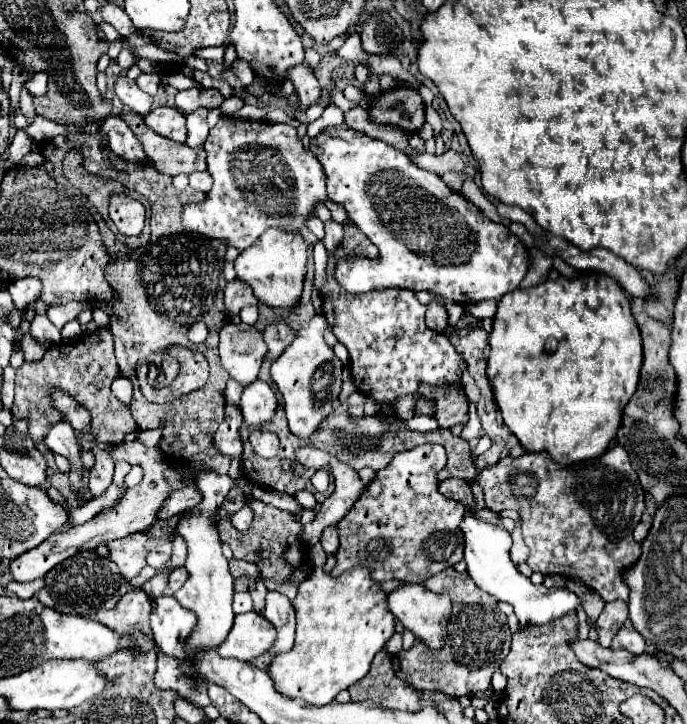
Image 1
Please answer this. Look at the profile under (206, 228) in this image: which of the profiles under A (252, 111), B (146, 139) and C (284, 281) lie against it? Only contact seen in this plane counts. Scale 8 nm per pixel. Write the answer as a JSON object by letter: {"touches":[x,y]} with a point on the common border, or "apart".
{"A":{"touches":[252,119]},"B":{"touches":[206,158]},"C":{"touches":[268,229]}}

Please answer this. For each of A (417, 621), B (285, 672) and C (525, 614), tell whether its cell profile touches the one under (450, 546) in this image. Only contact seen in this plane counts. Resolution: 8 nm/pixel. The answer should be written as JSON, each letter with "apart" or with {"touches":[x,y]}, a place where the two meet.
{"A":{"touches":[412,582]},"B":{"touches":[370,572]},"C":{"touches":[462,534]}}

